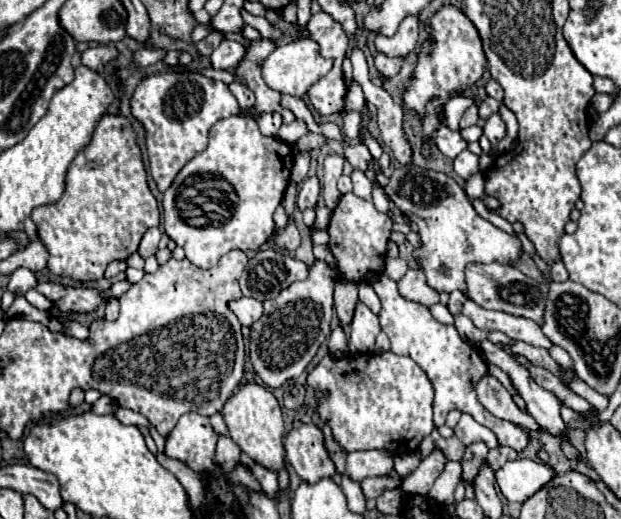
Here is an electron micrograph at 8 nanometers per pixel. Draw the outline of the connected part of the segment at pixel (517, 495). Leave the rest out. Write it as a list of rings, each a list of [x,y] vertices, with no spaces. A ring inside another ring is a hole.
[[[513,460],[495,472],[503,496],[511,502],[527,500],[527,496],[533,496],[553,476],[555,472],[549,466],[535,460]]]

